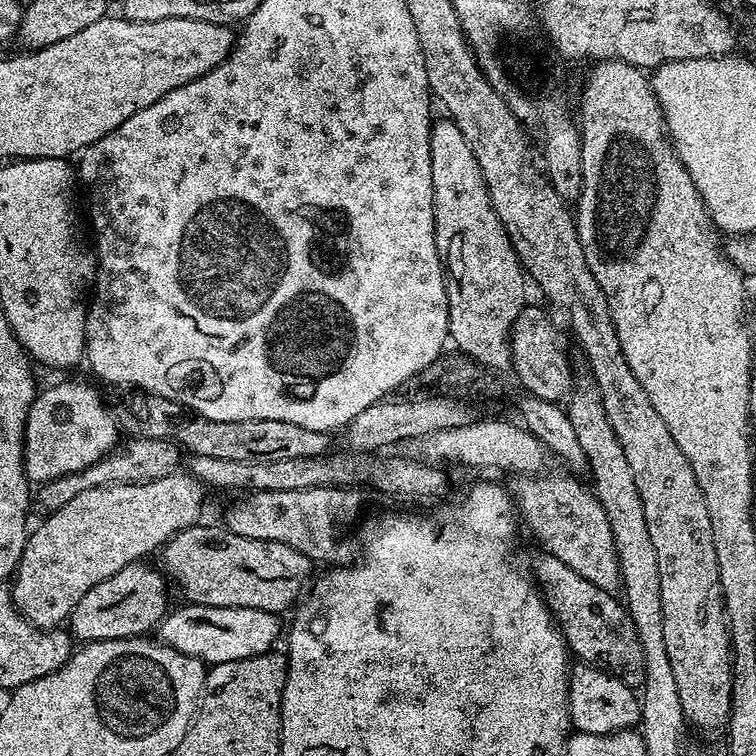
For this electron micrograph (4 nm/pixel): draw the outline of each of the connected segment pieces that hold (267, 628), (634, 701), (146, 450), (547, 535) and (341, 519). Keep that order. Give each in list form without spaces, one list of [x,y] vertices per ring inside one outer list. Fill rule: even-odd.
[[[186,602],[176,610],[171,609],[160,621],[158,636],[172,649],[211,666],[273,651],[279,636],[280,639],[282,636],[279,620],[277,613],[254,610],[253,607],[214,607]]]
[[[583,662],[577,663],[571,669],[568,681],[568,718],[571,727],[576,732],[585,732],[595,736],[611,736],[613,732],[635,729],[640,722],[640,696],[632,692],[635,691],[629,685],[619,680],[617,676],[611,676],[603,668],[593,668],[592,665]]]
[[[135,438],[127,439],[126,444],[121,443],[119,446],[112,449],[107,456],[103,456],[101,460],[96,462],[94,466],[90,466],[86,470],[81,472],[75,472],[74,474],[66,474],[62,478],[54,478],[48,480],[45,484],[39,485],[38,491],[35,493],[34,500],[44,507],[45,513],[58,510],[62,506],[66,506],[66,502],[70,502],[70,498],[77,497],[78,494],[82,494],[84,490],[94,490],[94,486],[106,486],[107,484],[141,484],[142,482],[154,482],[154,478],[166,478],[170,474],[174,474],[180,467],[180,456],[182,452],[179,447],[171,439],[167,440],[138,440]]]
[[[520,474],[513,479],[516,481],[510,484],[512,499],[523,527],[525,524],[532,531],[533,538],[544,547],[541,549],[547,555],[558,558],[558,562],[566,562],[566,566],[570,566],[570,570],[578,570],[578,574],[582,574],[582,578],[594,582],[594,586],[609,590],[615,589],[620,584],[620,566],[614,534],[610,530],[610,520],[606,510],[602,510],[595,495],[587,487],[584,489],[579,484],[581,482],[579,479],[568,474],[563,474],[564,476],[544,475]]]
[[[344,486],[310,490],[253,491],[225,514],[222,524],[242,538],[282,542],[313,562],[332,560],[348,532],[348,527],[360,516],[360,496],[356,492],[359,491],[349,490]]]

